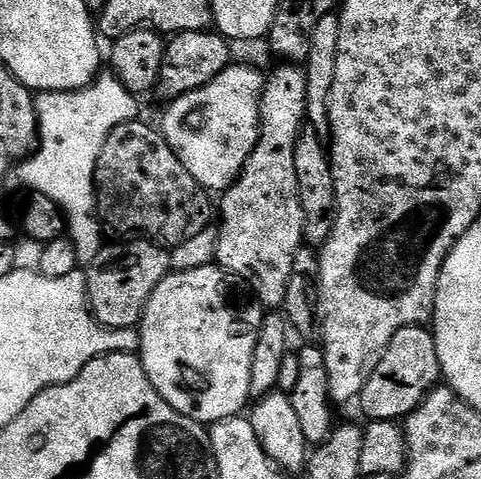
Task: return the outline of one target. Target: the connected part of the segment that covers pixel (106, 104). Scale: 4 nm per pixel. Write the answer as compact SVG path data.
M105 72L92 84L81 90L50 90L41 92L35 98L37 104L37 133L39 135L36 147L28 158L20 163L17 174L26 187L26 191L51 196L55 204L59 204L65 211L67 219L67 234L77 245L77 257L82 263L92 264L101 254L103 241L101 242L102 219L99 217L97 204L97 187L93 184L97 157L103 152L103 144L107 136L119 124L138 121L137 114L138 99L112 73Z

